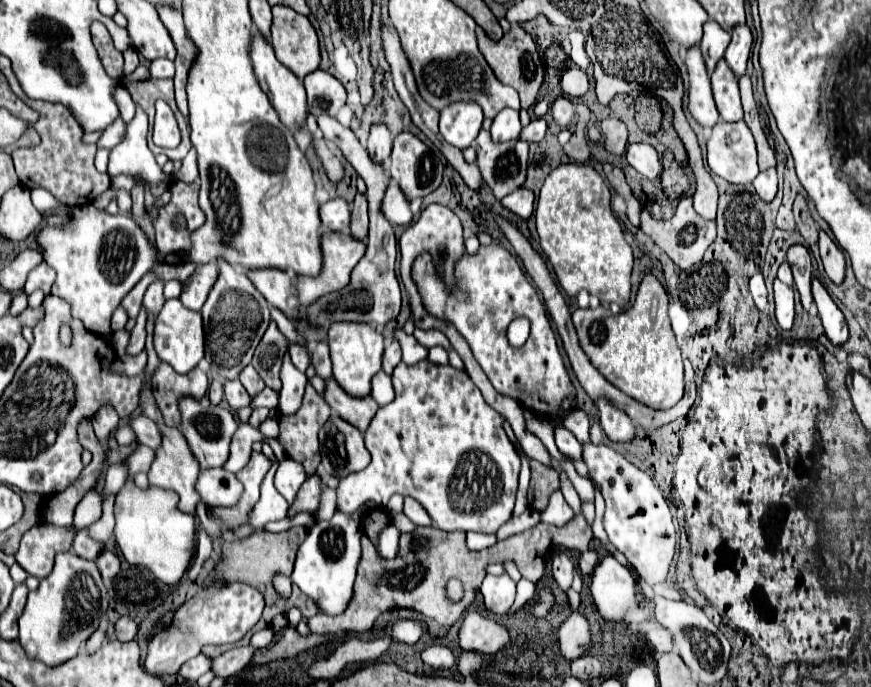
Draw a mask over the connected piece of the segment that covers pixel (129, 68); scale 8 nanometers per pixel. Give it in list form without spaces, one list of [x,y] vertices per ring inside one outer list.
[[[127,49],[123,57],[125,57],[125,75],[131,75],[139,67],[139,55],[135,49]]]

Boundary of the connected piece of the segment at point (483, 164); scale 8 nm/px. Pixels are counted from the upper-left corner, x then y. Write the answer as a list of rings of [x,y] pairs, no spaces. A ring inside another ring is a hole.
[[[481,129],[477,137],[477,165],[485,183],[493,189],[497,199],[519,189],[525,181],[529,143],[515,139],[495,143],[491,133]]]

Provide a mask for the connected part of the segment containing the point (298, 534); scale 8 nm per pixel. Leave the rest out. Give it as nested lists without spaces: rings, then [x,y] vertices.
[[[293,527],[285,533],[269,533],[269,531],[255,531],[245,539],[233,539],[233,541],[225,541],[223,545],[223,561],[217,565],[215,577],[221,577],[225,581],[245,581],[253,587],[257,587],[263,595],[265,595],[265,611],[263,611],[263,621],[251,631],[259,631],[263,627],[267,627],[271,623],[271,619],[279,613],[287,613],[291,607],[299,607],[303,611],[303,617],[313,617],[319,615],[321,609],[317,609],[317,603],[311,597],[305,597],[301,593],[301,589],[292,584],[292,591],[289,597],[281,597],[275,587],[273,587],[273,577],[275,575],[285,575],[290,577],[293,571],[293,561],[299,549],[299,543],[305,541],[307,537],[307,529],[305,527]]]

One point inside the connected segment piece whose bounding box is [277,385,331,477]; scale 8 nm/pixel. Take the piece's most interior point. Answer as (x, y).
(297, 433)

